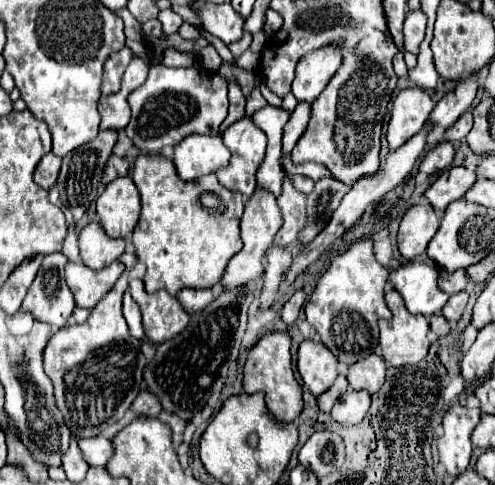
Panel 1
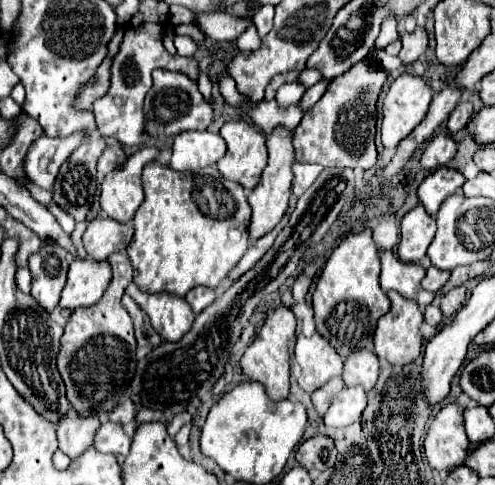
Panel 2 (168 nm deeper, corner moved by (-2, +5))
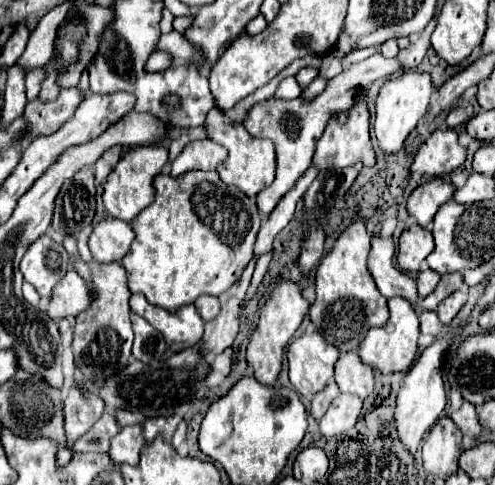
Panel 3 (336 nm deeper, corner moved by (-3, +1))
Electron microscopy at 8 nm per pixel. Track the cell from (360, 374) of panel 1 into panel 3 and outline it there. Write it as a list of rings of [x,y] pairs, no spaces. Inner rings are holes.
[[[345,352],[335,364],[335,380],[341,392],[353,392],[367,398],[375,388],[373,370],[361,362],[357,352]]]

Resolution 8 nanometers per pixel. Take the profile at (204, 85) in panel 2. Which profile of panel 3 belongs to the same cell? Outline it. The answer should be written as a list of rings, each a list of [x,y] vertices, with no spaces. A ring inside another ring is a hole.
[[[211,109],[205,119],[207,124],[207,136],[225,146],[229,150],[229,156],[225,162],[221,162],[217,166],[217,172],[221,176],[221,180],[229,186],[235,186],[237,190],[241,190],[245,196],[253,198],[257,196],[257,192],[261,192],[263,188],[267,188],[273,178],[275,178],[275,148],[269,140],[259,140],[253,138],[243,124],[233,124],[231,120],[227,120],[219,109]]]

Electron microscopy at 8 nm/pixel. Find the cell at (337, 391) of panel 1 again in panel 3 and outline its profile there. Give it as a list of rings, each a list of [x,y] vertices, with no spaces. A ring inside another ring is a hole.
[[[329,382],[325,390],[317,392],[317,394],[313,396],[313,400],[311,400],[311,416],[313,416],[315,420],[319,420],[319,418],[327,412],[329,404],[335,400],[337,394],[339,394],[339,388],[337,388],[335,382]]]

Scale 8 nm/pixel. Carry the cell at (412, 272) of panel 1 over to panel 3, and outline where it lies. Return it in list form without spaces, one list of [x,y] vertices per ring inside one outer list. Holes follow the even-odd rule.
[[[373,238],[369,254],[369,272],[385,298],[401,296],[411,304],[417,302],[417,282],[401,272],[393,262],[395,250],[391,238]]]

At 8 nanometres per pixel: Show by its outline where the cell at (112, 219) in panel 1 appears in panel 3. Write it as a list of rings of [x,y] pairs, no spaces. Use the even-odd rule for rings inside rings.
[[[135,146],[131,148],[113,168],[113,172],[105,180],[105,192],[103,192],[103,202],[107,208],[107,214],[125,222],[131,222],[143,208],[147,208],[153,198],[155,198],[155,188],[153,180],[157,174],[161,174],[163,166],[169,162],[169,152],[163,146]]]

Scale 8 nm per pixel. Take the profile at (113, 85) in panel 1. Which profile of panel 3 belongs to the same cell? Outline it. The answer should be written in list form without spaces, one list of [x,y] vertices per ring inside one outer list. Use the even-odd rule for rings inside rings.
[[[65,88],[61,90],[59,98],[53,102],[39,102],[33,100],[25,108],[25,118],[29,120],[29,136],[45,136],[59,130],[77,110],[77,106],[85,100],[79,88]]]

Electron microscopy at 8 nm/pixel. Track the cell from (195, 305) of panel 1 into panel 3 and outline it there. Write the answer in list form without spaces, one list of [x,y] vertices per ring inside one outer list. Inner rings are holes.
[[[199,296],[195,300],[195,308],[201,314],[201,318],[205,322],[209,322],[219,314],[219,300],[215,296]]]

